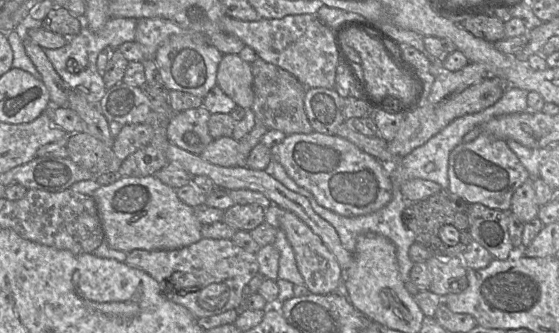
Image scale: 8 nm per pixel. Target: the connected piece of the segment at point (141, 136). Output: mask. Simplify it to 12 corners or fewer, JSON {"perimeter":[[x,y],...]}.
{"perimeter":[[149,124],[113,128],[112,150],[125,160],[154,136]]}

